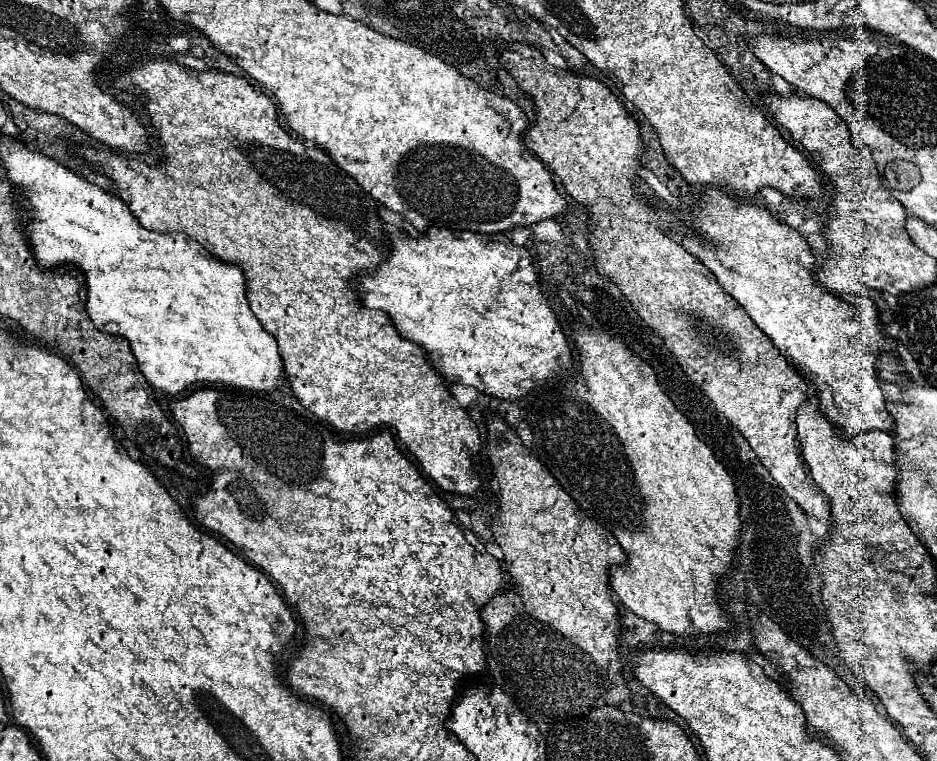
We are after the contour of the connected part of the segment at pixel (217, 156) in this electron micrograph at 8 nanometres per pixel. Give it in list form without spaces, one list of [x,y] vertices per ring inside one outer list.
[[[151,59],[151,61],[135,63],[135,67],[131,71],[127,71],[123,77],[119,77],[115,81],[115,87],[117,89],[133,89],[133,93],[143,95],[139,99],[141,99],[141,103],[145,103],[145,109],[149,111],[151,123],[159,129],[159,138],[164,148],[166,161],[160,165],[150,167],[144,162],[140,164],[139,159],[129,159],[129,157],[123,157],[123,155],[115,155],[109,149],[103,149],[103,153],[97,153],[97,163],[95,163],[95,165],[99,165],[97,169],[101,173],[105,173],[109,179],[115,181],[119,197],[129,205],[129,209],[133,211],[133,215],[139,219],[139,223],[145,229],[159,231],[159,233],[185,233],[189,237],[193,235],[193,239],[199,241],[211,255],[219,257],[225,263],[239,265],[245,271],[247,299],[249,299],[251,311],[257,315],[263,329],[277,339],[279,353],[281,353],[283,363],[285,363],[285,375],[287,375],[289,385],[295,391],[297,399],[301,401],[301,405],[305,409],[309,409],[311,413],[317,413],[319,419],[331,423],[333,427],[337,427],[342,432],[359,434],[383,425],[385,427],[395,427],[399,439],[409,447],[409,451],[423,465],[423,471],[429,477],[433,477],[449,493],[477,497],[477,495],[483,495],[487,489],[495,489],[493,477],[487,483],[487,481],[481,481],[473,471],[471,455],[481,449],[481,437],[479,437],[477,423],[471,419],[467,409],[461,407],[457,403],[457,399],[451,395],[451,391],[445,383],[445,377],[437,369],[433,369],[433,365],[429,365],[427,349],[423,349],[419,343],[405,341],[397,333],[397,329],[393,327],[393,321],[389,321],[391,317],[385,315],[383,311],[371,311],[365,305],[361,305],[359,295],[353,289],[353,279],[359,273],[371,273],[371,271],[379,269],[379,265],[385,261],[385,257],[389,253],[389,235],[383,229],[383,221],[379,217],[377,201],[369,193],[365,193],[351,175],[347,175],[343,169],[339,169],[325,149],[305,147],[301,141],[293,139],[289,135],[289,131],[281,127],[281,123],[277,119],[275,103],[267,95],[257,93],[243,77],[235,77],[235,75],[229,75],[229,73],[223,73],[223,71],[201,73],[201,71],[195,71],[195,69],[181,67],[175,61]]]

